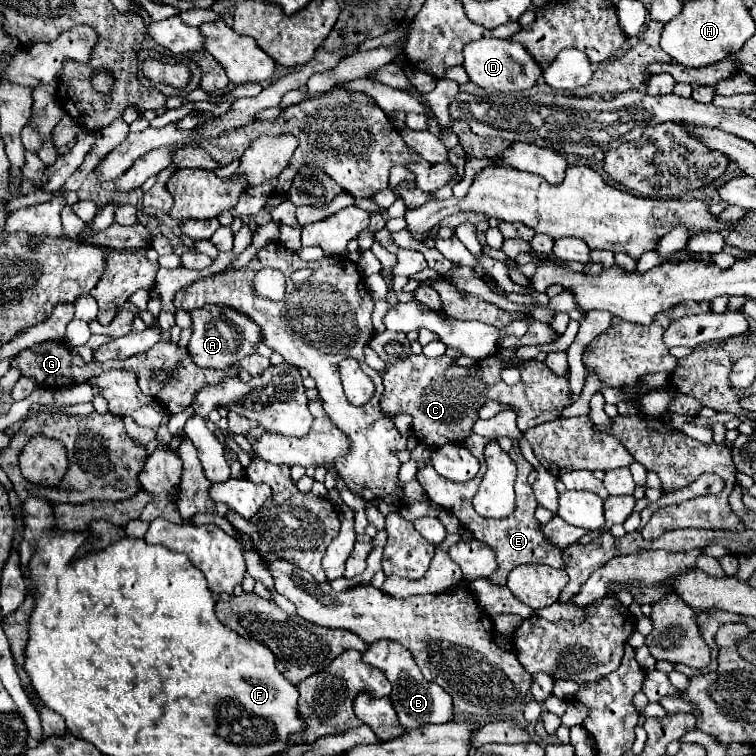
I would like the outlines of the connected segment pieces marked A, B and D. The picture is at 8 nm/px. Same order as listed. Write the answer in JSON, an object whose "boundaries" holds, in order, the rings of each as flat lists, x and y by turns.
{"boundaries":[[[205,306,205,308,199,308,197,312,191,312,191,318,193,318,193,334,187,350,193,362,201,368,227,370,229,366,237,364,241,358,253,354,255,344,261,342,259,326,247,316,243,316,241,312,235,312,231,308]],[[379,640,377,644,371,644,367,648,367,652,363,654,363,662,379,668,387,676,387,680,393,684,393,692,389,698,391,698,397,718,405,730,423,728,425,724,445,724,453,718,451,696,439,684,427,682,421,676,421,670,417,668,413,654,407,648,401,648,401,644,389,642,389,640]],[[483,36,481,40,467,44,463,48,463,68,469,76,469,80,481,88,493,88,499,92,519,92,529,90,535,86,537,78,541,76,541,66,533,60,533,56,517,42,513,40,499,40,491,36]]]}

